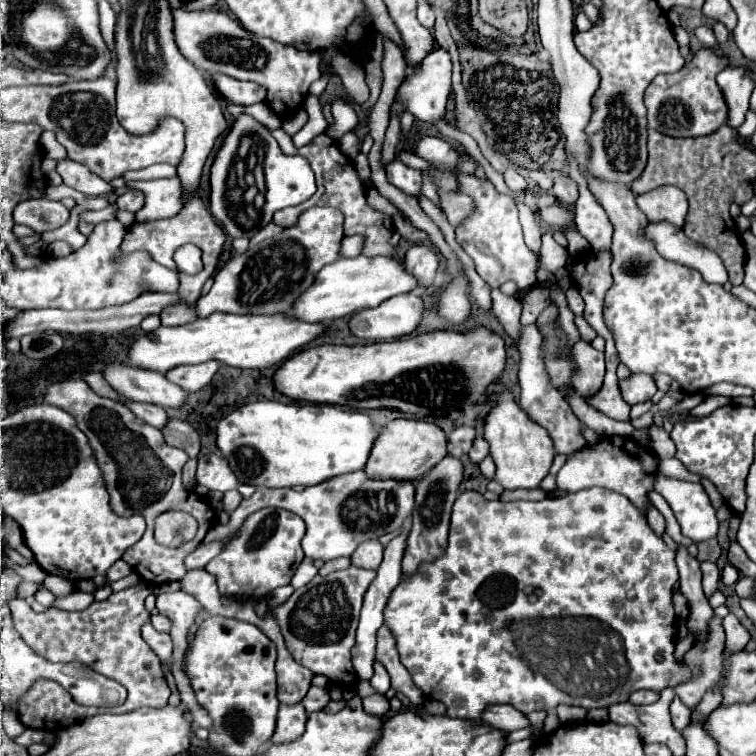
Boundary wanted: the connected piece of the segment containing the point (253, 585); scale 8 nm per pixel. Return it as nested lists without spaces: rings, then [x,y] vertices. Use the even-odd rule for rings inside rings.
[[[265,507],[251,513],[235,537],[225,543],[223,551],[205,567],[217,579],[221,595],[235,599],[265,599],[277,587],[289,585],[295,569],[303,561],[301,539],[305,535],[305,523],[301,517],[279,507]]]

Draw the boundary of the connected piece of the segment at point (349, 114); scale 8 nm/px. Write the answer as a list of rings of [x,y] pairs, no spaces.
[[[335,99],[331,105],[331,111],[333,111],[335,123],[329,127],[327,133],[329,133],[329,137],[335,137],[335,141],[337,141],[343,133],[351,131],[357,125],[359,117],[349,99]]]

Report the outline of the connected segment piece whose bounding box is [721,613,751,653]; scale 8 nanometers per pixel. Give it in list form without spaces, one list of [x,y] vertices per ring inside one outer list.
[[[727,615],[725,619],[723,619],[723,629],[725,629],[725,643],[727,643],[727,647],[725,649],[729,649],[729,653],[733,653],[733,651],[739,651],[739,649],[743,649],[747,643],[749,643],[749,631],[737,621],[737,617],[735,615]]]

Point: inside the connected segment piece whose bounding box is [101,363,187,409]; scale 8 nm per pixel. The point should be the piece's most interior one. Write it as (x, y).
(140, 384)

